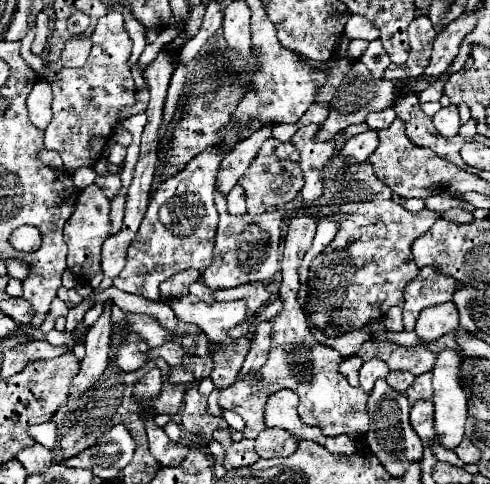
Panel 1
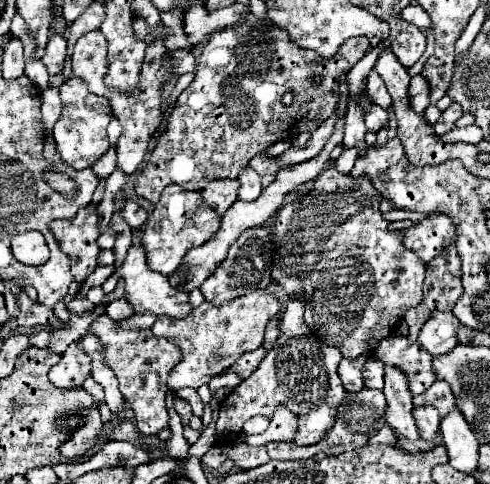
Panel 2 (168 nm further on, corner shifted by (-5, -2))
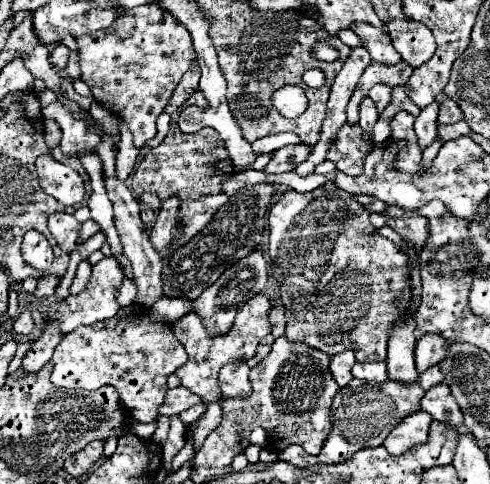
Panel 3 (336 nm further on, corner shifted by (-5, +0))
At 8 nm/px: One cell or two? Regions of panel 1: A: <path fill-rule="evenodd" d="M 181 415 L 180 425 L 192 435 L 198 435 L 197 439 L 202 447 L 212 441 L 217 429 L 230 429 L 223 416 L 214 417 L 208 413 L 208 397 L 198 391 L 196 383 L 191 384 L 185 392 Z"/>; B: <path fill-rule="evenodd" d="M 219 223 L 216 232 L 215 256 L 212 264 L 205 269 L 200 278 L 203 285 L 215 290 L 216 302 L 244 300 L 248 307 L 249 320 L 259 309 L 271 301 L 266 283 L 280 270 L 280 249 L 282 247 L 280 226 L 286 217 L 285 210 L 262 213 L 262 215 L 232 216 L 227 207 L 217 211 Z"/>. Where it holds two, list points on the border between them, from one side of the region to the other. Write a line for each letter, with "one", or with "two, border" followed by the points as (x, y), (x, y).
A: one
B: two, border (265, 283), (256, 280), (215, 290)

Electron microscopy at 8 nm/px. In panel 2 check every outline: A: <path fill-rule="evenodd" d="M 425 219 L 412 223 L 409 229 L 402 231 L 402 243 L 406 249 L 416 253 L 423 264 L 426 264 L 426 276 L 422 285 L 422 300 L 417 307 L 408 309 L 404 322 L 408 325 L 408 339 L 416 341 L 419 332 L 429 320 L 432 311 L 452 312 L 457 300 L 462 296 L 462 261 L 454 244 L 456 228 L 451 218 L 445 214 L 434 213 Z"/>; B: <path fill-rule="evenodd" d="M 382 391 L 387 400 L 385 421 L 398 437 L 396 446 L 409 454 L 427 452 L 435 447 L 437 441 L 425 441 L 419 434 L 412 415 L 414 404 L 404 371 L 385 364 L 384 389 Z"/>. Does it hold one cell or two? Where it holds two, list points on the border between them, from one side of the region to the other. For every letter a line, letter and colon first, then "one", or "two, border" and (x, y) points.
A: two, border (453, 244), (447, 245), (425, 263)
B: one

